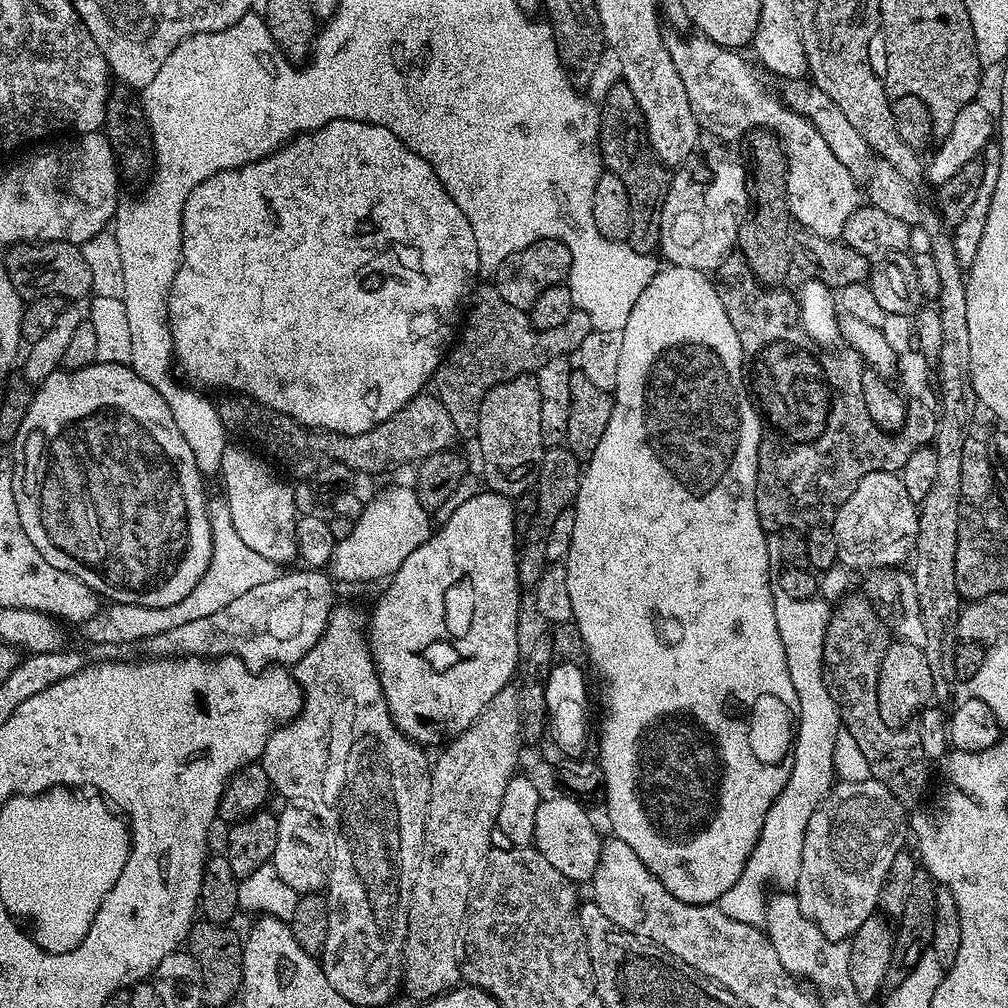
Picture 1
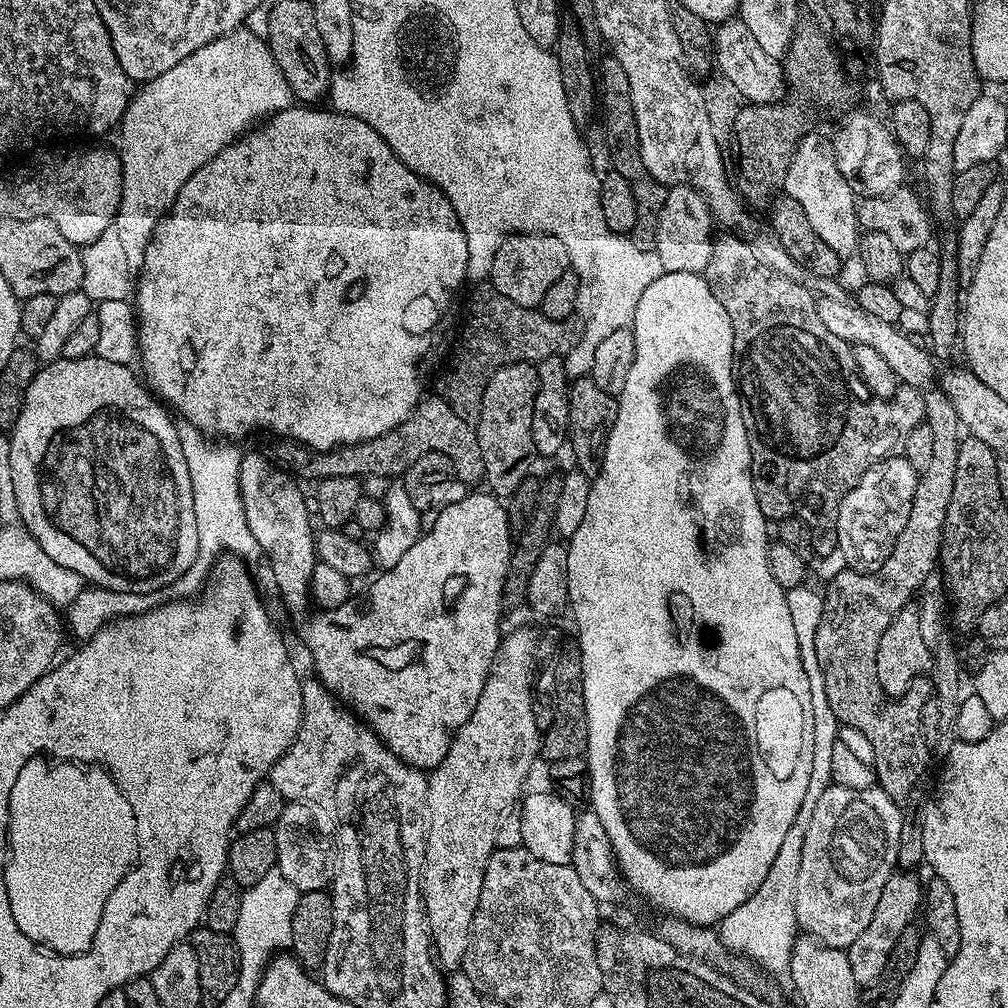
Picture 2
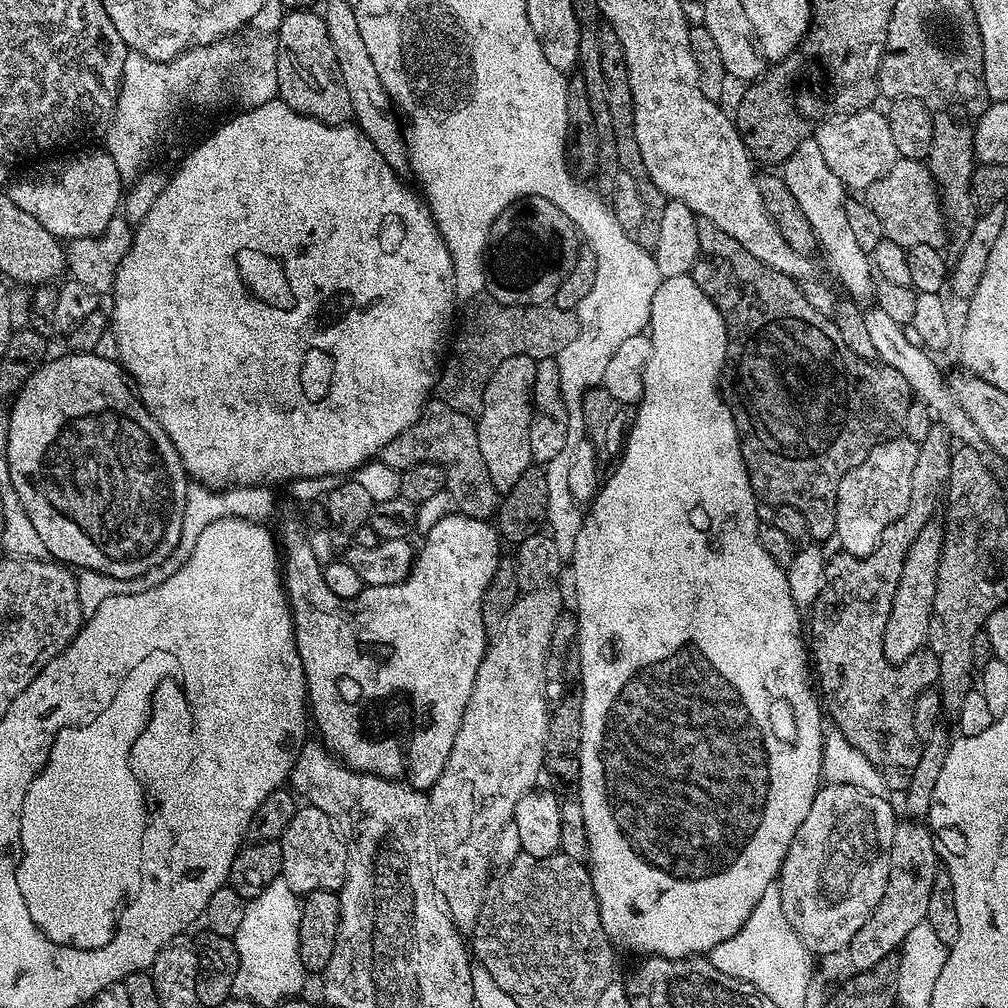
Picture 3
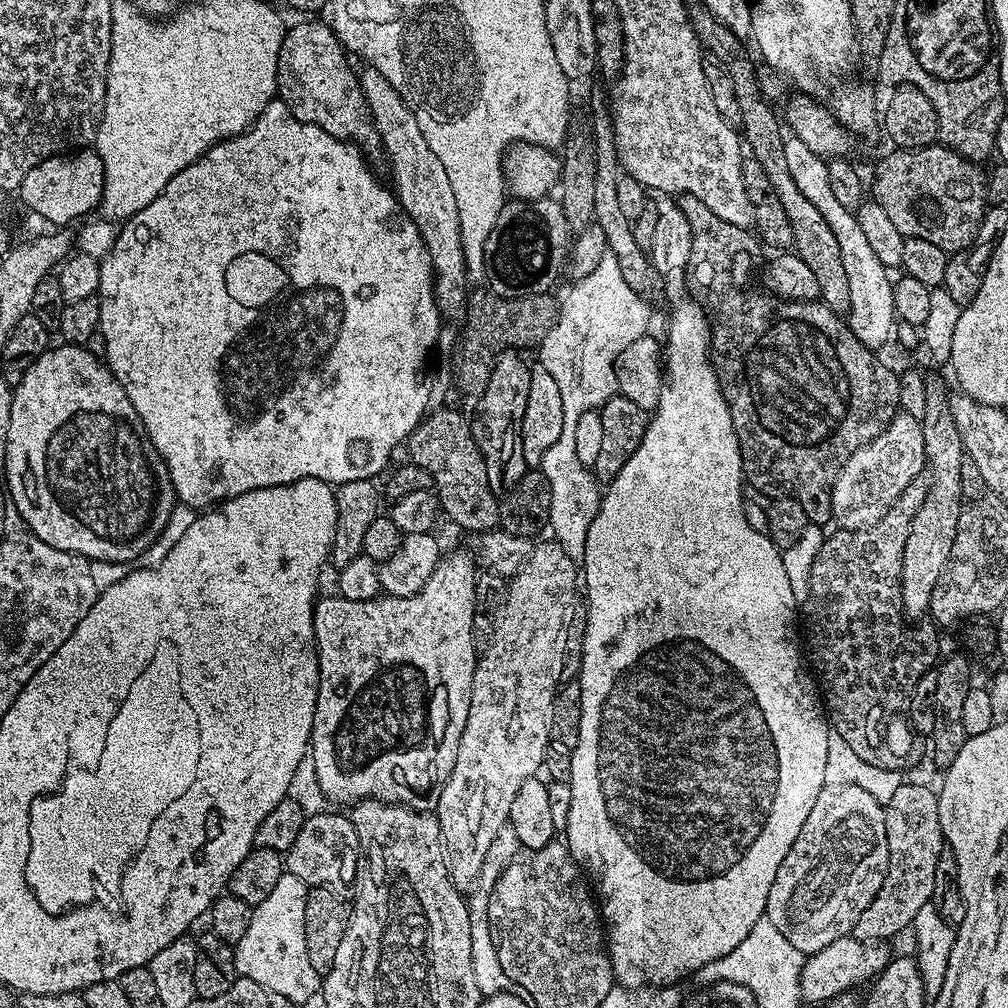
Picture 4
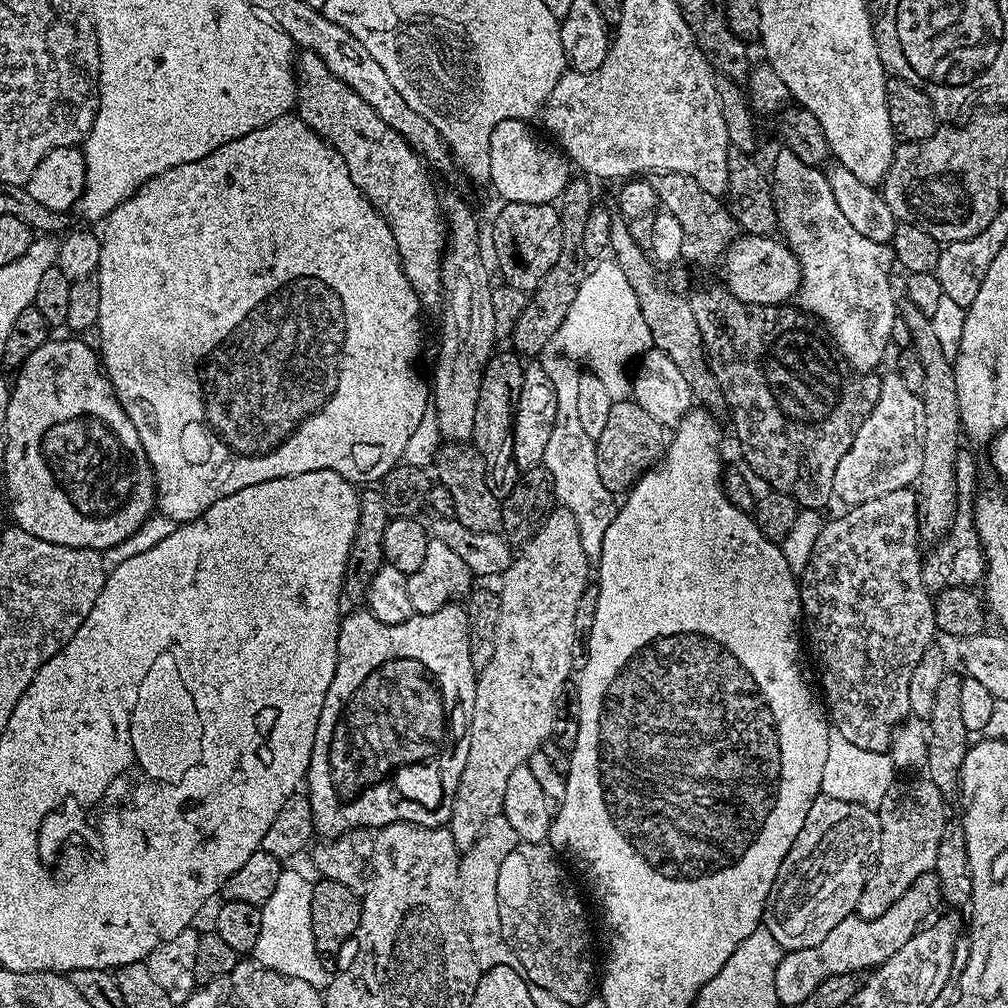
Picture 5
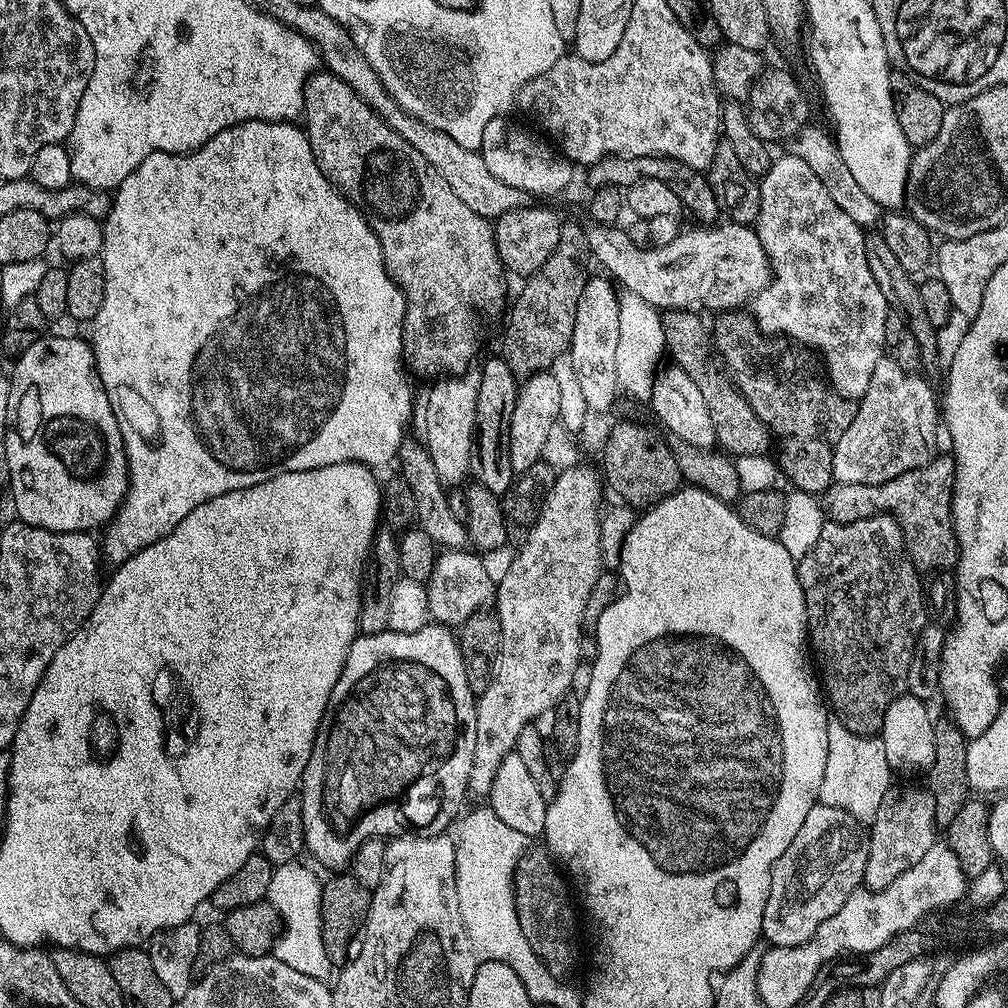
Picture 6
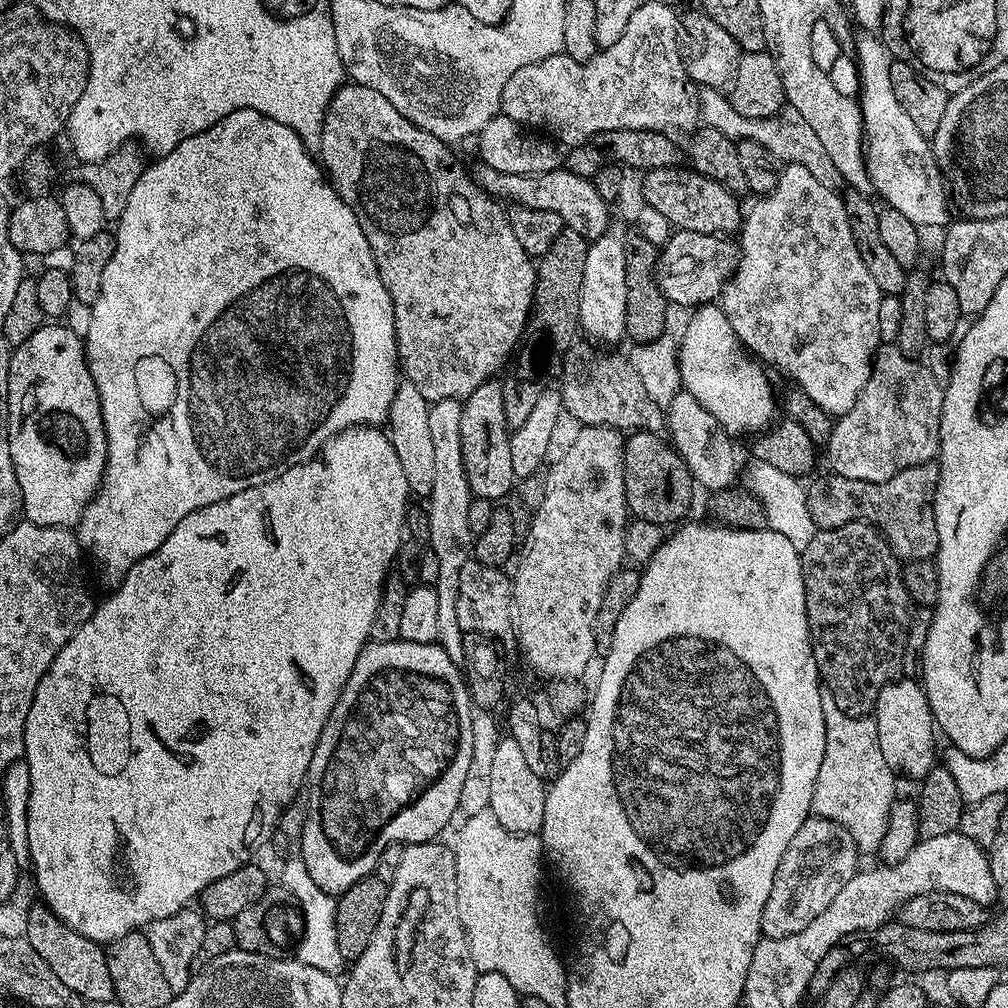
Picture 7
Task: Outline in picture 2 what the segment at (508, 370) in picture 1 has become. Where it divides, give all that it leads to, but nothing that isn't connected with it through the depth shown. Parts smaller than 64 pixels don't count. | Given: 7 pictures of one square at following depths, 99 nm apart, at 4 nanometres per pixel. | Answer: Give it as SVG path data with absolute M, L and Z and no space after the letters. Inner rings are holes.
M488 282L473 288L476 289L468 300L468 317L465 320L463 317L458 339L447 357L448 365L447 360L443 365L444 385L438 389L438 395L448 403L450 410L454 410L454 414L458 414L458 418L475 426L480 417L482 394L498 369L523 360L539 362L551 356L563 357L580 340L584 322L579 318L546 318L537 309L510 302L510 298L498 294L498 290Z

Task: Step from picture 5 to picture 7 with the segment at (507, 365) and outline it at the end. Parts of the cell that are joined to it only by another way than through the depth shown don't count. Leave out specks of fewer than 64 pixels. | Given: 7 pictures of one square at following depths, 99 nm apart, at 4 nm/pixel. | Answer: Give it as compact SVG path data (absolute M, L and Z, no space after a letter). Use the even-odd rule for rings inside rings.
M493 378L482 382L474 394L462 401L462 462L466 470L466 482L473 497L500 502L507 497L517 479L514 466L510 466L510 429L502 410L503 383Z

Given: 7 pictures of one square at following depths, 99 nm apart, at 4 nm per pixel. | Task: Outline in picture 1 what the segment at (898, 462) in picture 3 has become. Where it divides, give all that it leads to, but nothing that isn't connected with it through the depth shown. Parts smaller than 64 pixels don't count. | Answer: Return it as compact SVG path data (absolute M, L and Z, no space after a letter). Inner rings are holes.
M885 470L883 472L871 472L866 474L866 478L862 478L862 482L858 482L858 490L854 490L854 494L850 494L850 498L846 498L846 502L838 510L836 521L832 529L836 535L836 558L837 561L849 570L856 570L856 568L884 568L880 570L892 570L895 564L900 564L904 559L906 561L913 555L913 549L916 542L916 535L919 532L919 511L917 501L910 498L910 494L906 492L906 486L903 479L895 471Z

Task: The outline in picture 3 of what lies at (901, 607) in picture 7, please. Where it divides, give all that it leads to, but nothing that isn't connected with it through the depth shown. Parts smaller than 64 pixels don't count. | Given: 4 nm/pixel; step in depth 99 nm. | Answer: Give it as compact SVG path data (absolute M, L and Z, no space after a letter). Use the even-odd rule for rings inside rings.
M939 422L930 426L930 434L920 444L918 463L914 465L914 482L910 490L910 506L902 518L895 520L880 535L878 546L868 556L851 556L840 551L827 557L824 565L822 594L812 603L812 628L810 624L810 660L814 665L814 676L818 681L818 692L829 721L883 774L889 789L904 790L911 781L921 752L922 742L914 730L916 700L927 688L933 687L940 678L940 658L931 650L921 650L904 662L896 665L884 654L886 618L890 618L890 606L894 602L894 590L898 590L898 578L902 578L902 562L918 538L922 526L933 523L936 507L941 507L946 496L954 441L948 427Z

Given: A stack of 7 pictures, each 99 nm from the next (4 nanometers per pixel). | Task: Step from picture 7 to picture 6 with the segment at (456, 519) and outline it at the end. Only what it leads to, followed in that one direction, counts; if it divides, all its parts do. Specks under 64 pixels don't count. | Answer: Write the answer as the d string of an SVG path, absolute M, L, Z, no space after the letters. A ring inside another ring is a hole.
M456 374L451 378L440 378L428 392L428 401L424 404L424 436L422 443L428 449L430 458L434 461L434 470L438 470L438 478L445 489L452 490L463 485L464 479L469 479L472 466L472 435L476 429L476 403L478 402L479 379L468 374Z

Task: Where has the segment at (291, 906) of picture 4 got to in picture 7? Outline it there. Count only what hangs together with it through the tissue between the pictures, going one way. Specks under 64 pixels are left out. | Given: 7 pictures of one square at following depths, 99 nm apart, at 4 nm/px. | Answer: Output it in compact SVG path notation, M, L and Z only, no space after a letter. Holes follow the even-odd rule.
M288 858L283 864L280 880L284 883L285 890L292 892L293 898L297 900L295 903L302 917L302 931L298 937L298 958L306 966L314 966L314 970L322 970L326 974L339 977L345 971L346 961L342 958L342 950L338 950L336 900L329 892L322 891L314 882L314 878L310 878L310 870L306 870L304 859Z

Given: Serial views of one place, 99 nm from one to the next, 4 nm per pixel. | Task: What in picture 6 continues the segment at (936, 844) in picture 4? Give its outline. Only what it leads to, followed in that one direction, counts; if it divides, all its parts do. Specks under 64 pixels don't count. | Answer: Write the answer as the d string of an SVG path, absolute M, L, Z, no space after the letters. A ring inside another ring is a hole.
M900 784L890 787L882 798L882 806L878 806L876 819L871 821L870 831L867 833L868 861L864 871L863 887L872 892L881 892L894 878L898 878L926 850L937 843L938 829L934 818L934 798L927 787L915 788L912 784Z

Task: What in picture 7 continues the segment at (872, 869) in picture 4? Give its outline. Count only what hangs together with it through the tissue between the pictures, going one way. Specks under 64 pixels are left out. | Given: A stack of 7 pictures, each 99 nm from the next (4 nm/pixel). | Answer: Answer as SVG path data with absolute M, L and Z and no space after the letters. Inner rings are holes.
M812 814L806 822L794 834L790 846L786 846L786 854L778 862L778 870L774 874L774 886L770 886L770 898L766 898L766 906L762 906L762 918L760 919L760 931L767 938L786 938L786 934L798 934L798 930L806 930L830 902L834 902L838 890L850 882L850 878L858 871L856 863L862 859L850 830L830 822L826 818Z

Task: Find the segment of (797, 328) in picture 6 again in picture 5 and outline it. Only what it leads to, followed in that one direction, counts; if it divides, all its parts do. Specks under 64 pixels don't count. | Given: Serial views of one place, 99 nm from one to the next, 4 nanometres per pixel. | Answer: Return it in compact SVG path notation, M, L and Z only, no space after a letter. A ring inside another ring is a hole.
M784 150L777 154L776 161L772 164L772 172L770 168L770 176L774 181L779 235L800 264L799 311L817 316L828 327L829 334L836 339L835 347L838 352L840 347L839 355L842 360L844 355L843 363L849 369L860 374L875 373L884 351L892 344L894 322L898 318L898 296L892 293L892 282L888 278L888 271L894 268L891 247L870 241L850 226L849 219L841 213L841 208L834 200L830 182L817 165L802 162L802 158L795 156L792 151Z

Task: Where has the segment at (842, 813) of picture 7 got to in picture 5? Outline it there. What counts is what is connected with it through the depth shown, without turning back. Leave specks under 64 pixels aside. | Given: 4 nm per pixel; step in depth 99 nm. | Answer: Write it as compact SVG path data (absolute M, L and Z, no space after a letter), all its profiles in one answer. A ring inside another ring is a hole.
M829 727L828 730L828 745L824 759L826 766L822 770L821 793L873 810L879 809L882 798L886 798L886 790L890 790L898 775L898 769L892 764L888 752L862 750L859 746L854 746L854 742L849 742L846 734L833 727Z

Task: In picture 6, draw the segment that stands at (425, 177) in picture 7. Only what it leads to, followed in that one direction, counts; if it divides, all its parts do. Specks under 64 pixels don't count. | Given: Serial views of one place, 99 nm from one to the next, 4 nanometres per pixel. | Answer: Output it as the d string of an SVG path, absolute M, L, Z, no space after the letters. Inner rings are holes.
M327 70L317 71L304 85L302 120L306 125L310 150L318 162L318 166L323 170L325 178L336 185L338 191L364 216L364 221L370 226L370 230L374 230L374 234L382 246L382 258L386 270L392 281L402 290L406 302L406 310L404 311L404 362L407 371L413 377L432 376L431 378L440 378L445 374L467 373L469 371L468 363L475 358L476 351L480 348L480 316L476 312L481 312L484 316L496 316L500 311L503 313L506 308L506 300L504 304L506 269L496 249L496 233L489 217L474 214L474 210L470 210L470 206L466 206L466 202L462 202L462 198L458 198L458 194L454 194L454 190L450 190L450 186L446 186L446 178L442 178L442 174L438 174L435 166L428 162L410 142L406 142L406 138L402 138L402 134L395 132L369 104L364 102L354 90L350 90L350 86L346 86L346 82L342 82L342 78L338 78L334 73Z

